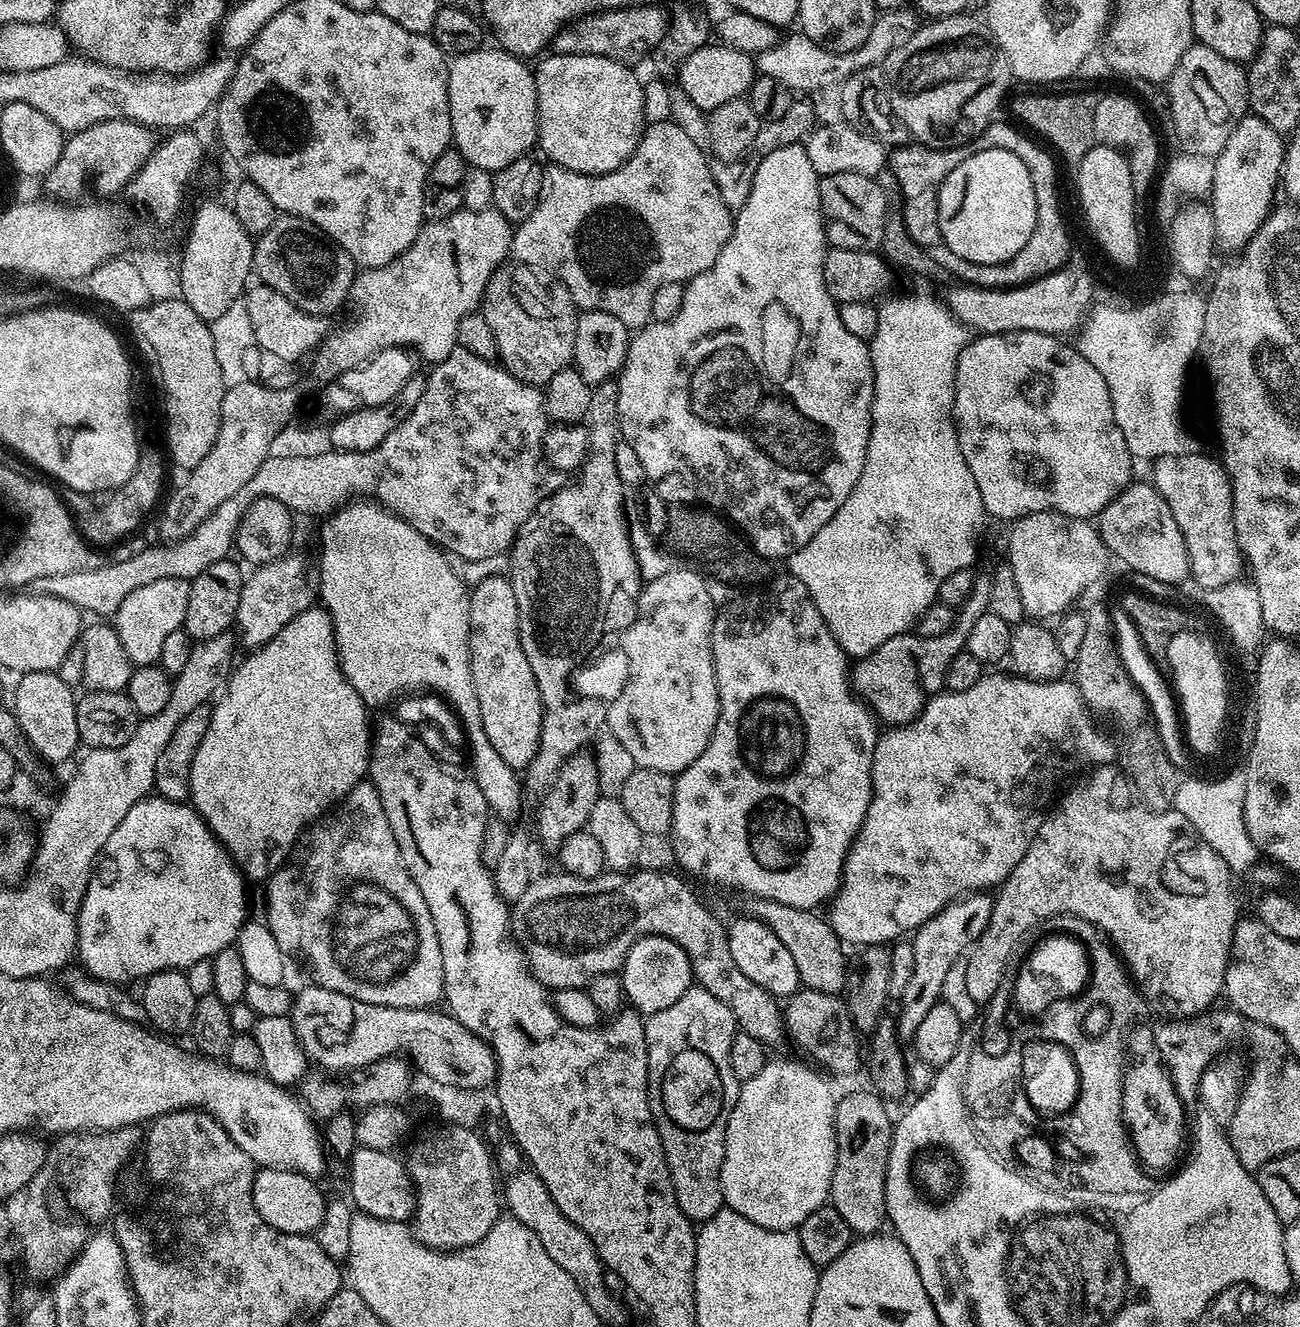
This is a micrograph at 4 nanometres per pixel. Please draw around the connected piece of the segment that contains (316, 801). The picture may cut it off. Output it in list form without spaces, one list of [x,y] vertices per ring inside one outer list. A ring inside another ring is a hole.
[[[323,607],[307,608],[298,618],[294,618],[282,628],[273,640],[260,648],[249,651],[244,661],[233,667],[232,675],[226,681],[222,695],[212,708],[212,721],[206,738],[202,738],[202,746],[198,746],[198,754],[194,754],[194,766],[190,766],[190,786],[188,794],[191,807],[203,818],[209,832],[220,841],[228,851],[236,867],[244,873],[249,881],[267,881],[291,857],[300,833],[309,824],[320,819],[333,806],[340,803],[348,791],[361,783],[370,772],[370,724],[368,728],[368,712],[364,700],[356,693],[354,686],[345,678],[340,669],[340,658],[336,654],[336,629],[332,627],[332,616]]]

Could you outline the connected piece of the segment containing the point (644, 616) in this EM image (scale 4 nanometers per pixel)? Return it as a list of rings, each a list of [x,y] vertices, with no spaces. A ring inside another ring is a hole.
[[[673,567],[672,571],[662,574],[662,578],[654,578],[643,585],[635,601],[636,617],[622,643],[629,659],[629,678],[616,700],[607,705],[607,731],[612,731],[613,738],[624,747],[625,754],[633,760],[631,763],[638,768],[665,772],[670,777],[686,770],[696,761],[698,754],[706,750],[720,713],[712,657],[712,623],[716,620],[717,609],[712,608],[709,581],[699,571],[688,568]]]

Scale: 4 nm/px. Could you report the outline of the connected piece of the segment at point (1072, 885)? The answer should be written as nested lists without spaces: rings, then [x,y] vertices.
[[[1093,767],[1085,775],[1089,776],[1077,788],[1072,788],[1065,796],[1063,793],[1059,797],[1055,807],[1041,819],[1040,827],[1036,829],[1036,834],[1032,837],[1032,843],[1028,845],[1022,862],[1018,862],[1018,866],[1014,866],[1014,870],[1005,878],[1004,883],[999,885],[992,901],[990,922],[967,953],[966,961],[968,960],[968,964],[963,965],[966,974],[966,991],[970,994],[970,998],[974,998],[974,1002],[978,1006],[988,1006],[996,992],[1001,991],[1002,984],[1000,983],[1004,980],[1004,971],[1008,968],[1008,959],[1011,958],[1016,943],[1031,928],[1038,927],[1043,920],[1048,920],[1051,916],[1057,916],[1057,918],[1077,916],[1100,929],[1101,933],[1114,945],[1115,951],[1122,957],[1131,979],[1138,985],[1147,1006],[1149,1004],[1150,1007],[1157,1008],[1164,1015],[1161,1017],[1195,1018],[1201,1013],[1208,1012],[1216,1004],[1214,1002],[1219,996],[1221,999],[1224,992],[1228,960],[1232,957],[1232,939],[1238,921],[1236,888],[1232,885],[1234,874],[1228,869],[1226,862],[1222,862],[1219,854],[1193,830],[1190,822],[1186,822],[1182,813],[1175,810],[1171,812],[1151,812],[1146,805],[1140,803],[1140,797],[1136,795],[1136,787],[1133,786],[1132,779],[1128,776],[1127,771],[1123,767],[1116,767]]]

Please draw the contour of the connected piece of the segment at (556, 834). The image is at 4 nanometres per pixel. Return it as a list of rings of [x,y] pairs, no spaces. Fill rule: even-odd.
[[[588,755],[570,757],[558,772],[558,778],[543,793],[544,802],[540,806],[540,817],[536,820],[536,832],[541,842],[552,850],[559,849],[560,844],[572,834],[587,829],[590,810],[594,810],[594,802],[598,802],[602,794],[600,768],[595,758]]]

